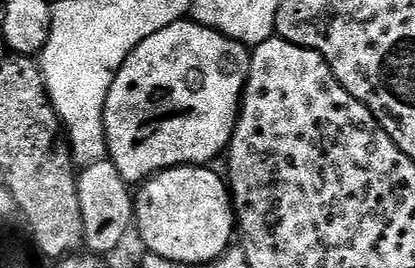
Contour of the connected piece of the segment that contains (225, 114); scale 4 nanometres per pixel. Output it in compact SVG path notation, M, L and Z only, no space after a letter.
M181 19L150 35L124 62L108 92L104 108L104 134L108 140L108 157L118 167L118 175L136 187L155 177L163 169L179 165L212 163L232 142L236 119L240 115L240 98L248 82L250 53L238 41L231 41L205 25Z

